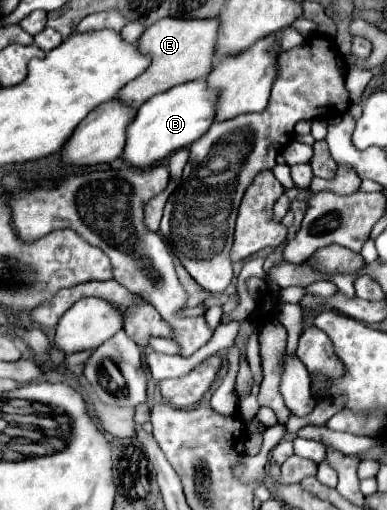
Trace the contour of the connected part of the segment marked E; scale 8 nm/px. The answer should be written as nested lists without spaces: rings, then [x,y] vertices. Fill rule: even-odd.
[[[163,18],[161,22],[155,22],[141,34],[137,42],[139,52],[149,54],[151,64],[141,76],[137,76],[125,88],[119,90],[117,100],[137,110],[145,100],[149,100],[155,94],[161,94],[189,80],[205,78],[213,68],[213,38],[215,36],[217,36],[217,20],[189,22],[189,20],[177,20],[177,18]]]

